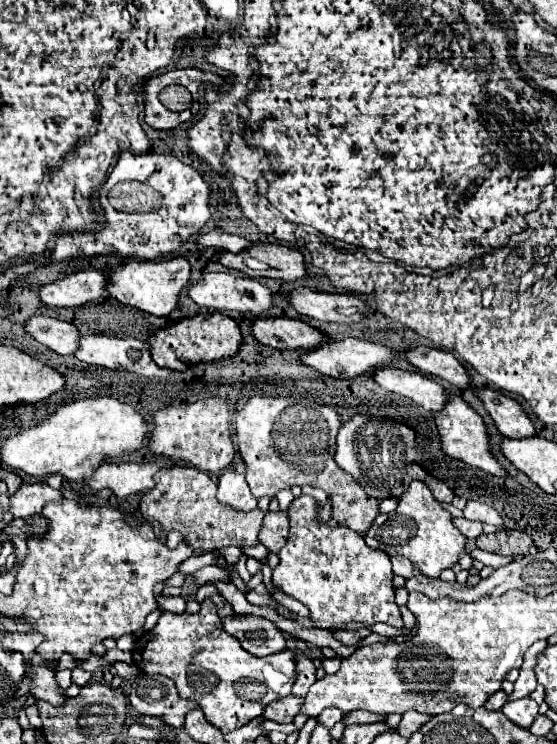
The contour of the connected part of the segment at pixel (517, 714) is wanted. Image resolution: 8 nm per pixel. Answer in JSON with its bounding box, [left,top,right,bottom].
[502,697,538,727]

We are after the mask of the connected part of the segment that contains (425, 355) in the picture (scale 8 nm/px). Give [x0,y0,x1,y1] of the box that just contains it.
[406,347,472,389]

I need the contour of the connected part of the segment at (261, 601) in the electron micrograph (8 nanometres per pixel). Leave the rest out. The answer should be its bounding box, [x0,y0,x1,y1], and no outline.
[246,585,278,607]

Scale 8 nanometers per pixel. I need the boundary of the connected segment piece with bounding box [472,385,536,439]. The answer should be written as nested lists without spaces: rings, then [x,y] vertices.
[[[472,385],[478,397],[484,401],[486,411],[496,421],[498,431],[508,439],[524,439],[536,435],[534,421],[524,413],[522,405],[512,397],[506,397],[494,389],[478,389]]]

